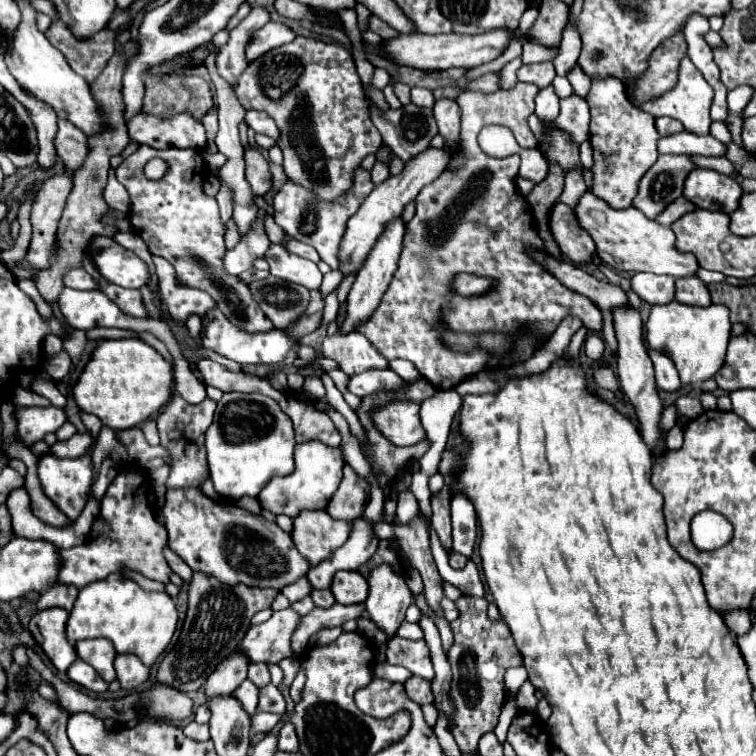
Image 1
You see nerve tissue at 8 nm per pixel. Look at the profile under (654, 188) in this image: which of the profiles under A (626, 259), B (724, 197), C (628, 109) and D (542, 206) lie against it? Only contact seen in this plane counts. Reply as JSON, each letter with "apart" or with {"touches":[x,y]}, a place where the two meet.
{"A":{"touches":[642,212]},"B":{"touches":[685,179]},"C":{"touches":[642,177]},"D":"apart"}

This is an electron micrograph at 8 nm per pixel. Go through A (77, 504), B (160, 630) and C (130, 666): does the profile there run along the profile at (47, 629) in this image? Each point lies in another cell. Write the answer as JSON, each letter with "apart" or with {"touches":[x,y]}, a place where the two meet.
{"A":"apart","B":{"touches":[65,630]},"C":"apart"}

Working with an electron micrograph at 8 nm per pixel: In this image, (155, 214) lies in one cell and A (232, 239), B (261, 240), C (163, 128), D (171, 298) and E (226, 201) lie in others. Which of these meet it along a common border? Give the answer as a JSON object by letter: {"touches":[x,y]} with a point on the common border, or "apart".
{"A":{"touches":[223,237]},"B":{"touches":[225,269]},"C":{"touches":[171,147]},"D":{"touches":[184,282]},"E":{"touches":[219,211]}}

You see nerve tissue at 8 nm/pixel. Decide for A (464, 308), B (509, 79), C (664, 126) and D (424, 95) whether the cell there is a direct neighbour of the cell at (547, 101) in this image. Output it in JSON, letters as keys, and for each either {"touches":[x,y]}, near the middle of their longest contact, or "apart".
{"A":{"touches":[534,100]},"B":"apart","C":"apart","D":"apart"}

